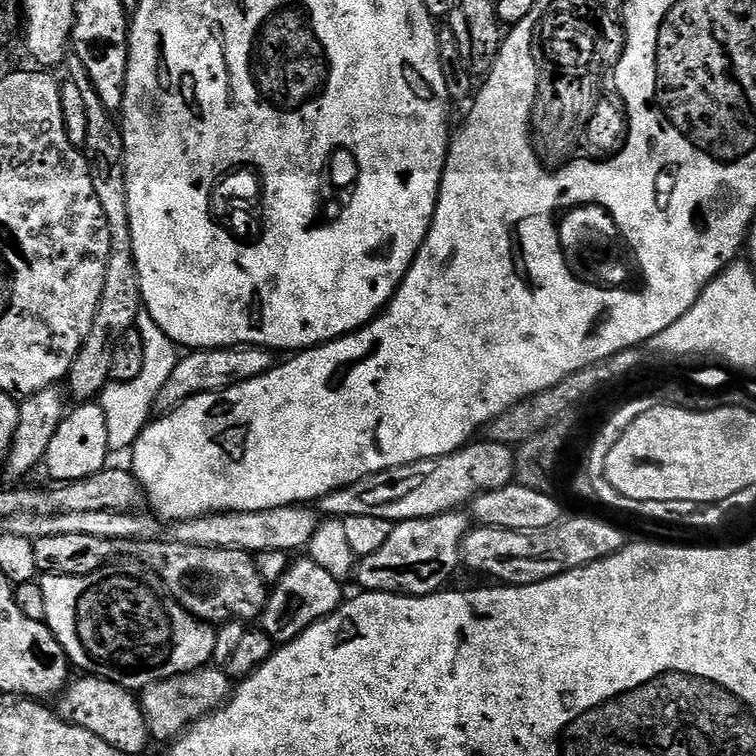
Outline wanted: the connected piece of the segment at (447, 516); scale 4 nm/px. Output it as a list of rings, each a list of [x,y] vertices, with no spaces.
[[[457,510],[443,512],[434,518],[399,521],[393,527],[390,538],[386,538],[386,542],[382,542],[382,546],[378,546],[374,554],[361,556],[355,561],[356,580],[361,584],[359,587],[365,592],[395,592],[406,596],[430,596],[433,592],[441,591],[447,585],[444,583],[455,574],[456,567],[459,569],[462,564],[464,537],[470,531],[469,517],[464,517],[464,514],[463,511]]]

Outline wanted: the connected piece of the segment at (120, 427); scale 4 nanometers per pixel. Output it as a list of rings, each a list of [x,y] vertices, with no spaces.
[[[150,324],[147,330],[140,334],[145,350],[142,372],[129,383],[109,383],[98,397],[98,403],[103,410],[107,430],[107,442],[111,451],[124,451],[135,444],[149,421],[150,410],[153,411],[157,394],[173,372],[178,359],[178,350],[171,339],[159,327]]]

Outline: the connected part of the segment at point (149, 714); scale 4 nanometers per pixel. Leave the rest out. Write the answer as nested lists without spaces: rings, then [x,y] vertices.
[[[205,666],[181,676],[160,680],[149,688],[143,689],[138,699],[151,739],[172,742],[197,720],[209,716],[221,707],[233,691],[234,684],[228,679],[227,671],[215,666]]]

